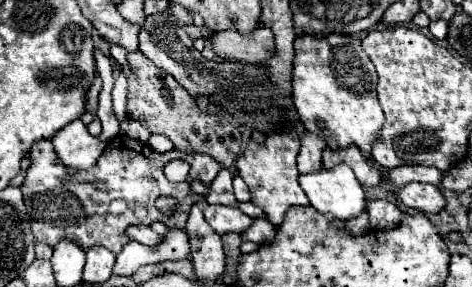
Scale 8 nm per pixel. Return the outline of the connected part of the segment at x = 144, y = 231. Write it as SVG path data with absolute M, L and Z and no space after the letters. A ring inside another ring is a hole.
M131 226L131 228L127 228L127 238L137 240L141 244L149 244L149 246L159 242L159 236L149 226Z

